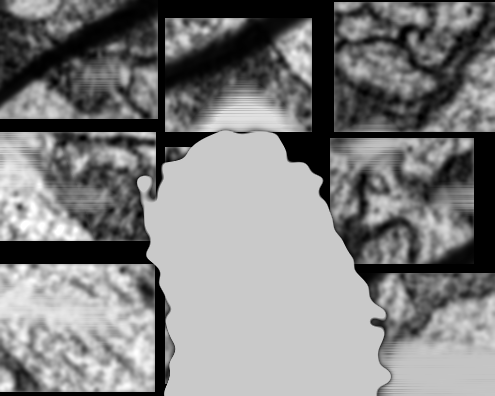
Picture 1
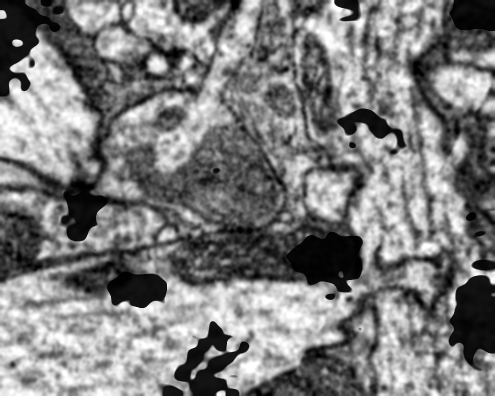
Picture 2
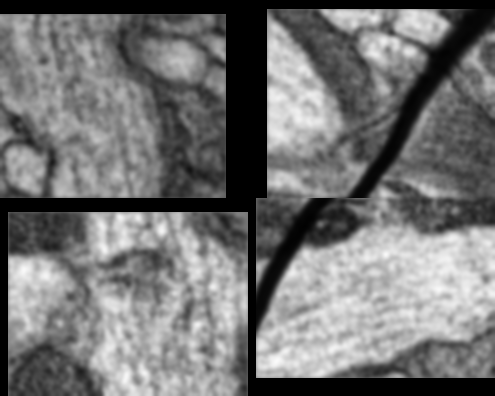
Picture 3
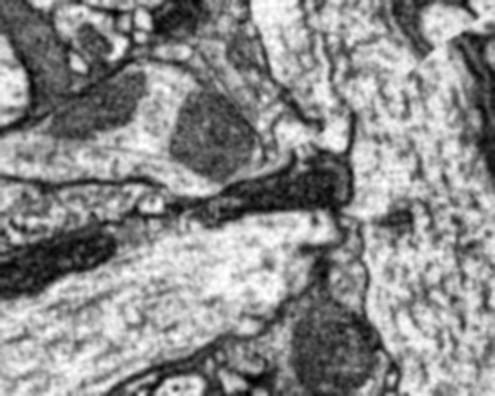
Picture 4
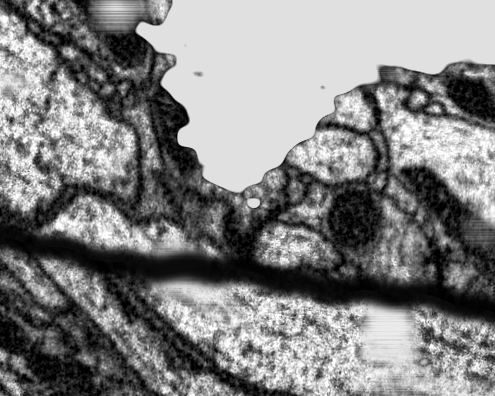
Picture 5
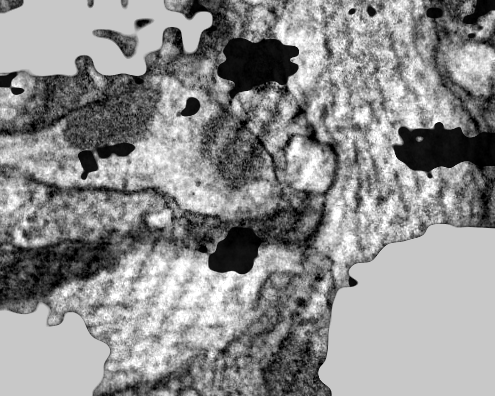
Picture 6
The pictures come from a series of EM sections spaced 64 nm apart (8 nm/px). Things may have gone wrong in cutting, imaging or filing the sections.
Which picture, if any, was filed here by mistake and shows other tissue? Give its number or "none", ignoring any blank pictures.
5

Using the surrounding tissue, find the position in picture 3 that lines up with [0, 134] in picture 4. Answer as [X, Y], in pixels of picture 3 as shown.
[294, 153]

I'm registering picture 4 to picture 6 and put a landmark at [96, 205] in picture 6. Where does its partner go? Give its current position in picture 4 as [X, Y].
[88, 198]

